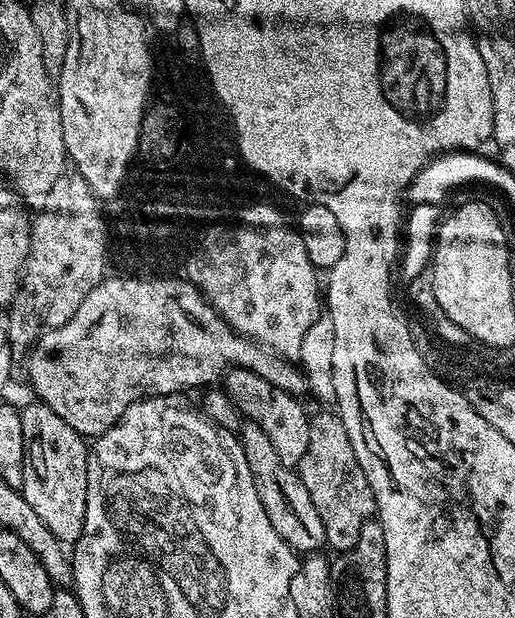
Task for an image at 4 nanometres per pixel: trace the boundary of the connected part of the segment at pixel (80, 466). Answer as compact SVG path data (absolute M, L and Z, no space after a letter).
M35 401L20 408L20 412L25 438L25 476L19 488L21 496L62 545L76 544L87 517L90 448L83 436L71 429L71 425L67 425L67 421L47 404Z

